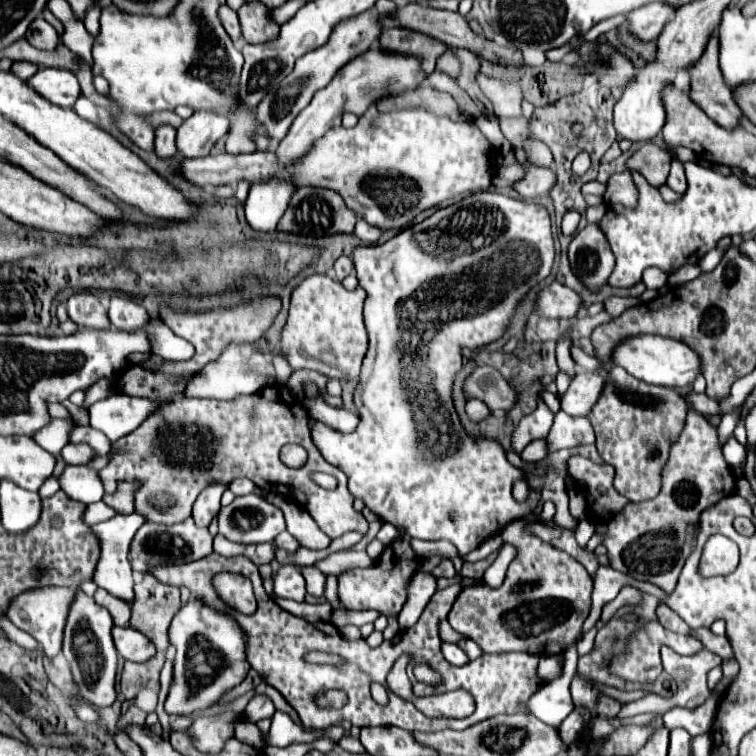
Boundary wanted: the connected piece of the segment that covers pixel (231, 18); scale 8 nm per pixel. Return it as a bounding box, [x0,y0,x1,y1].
[218,5,240,43]

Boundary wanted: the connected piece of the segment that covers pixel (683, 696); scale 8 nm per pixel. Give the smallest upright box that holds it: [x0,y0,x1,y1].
[656,646,722,709]

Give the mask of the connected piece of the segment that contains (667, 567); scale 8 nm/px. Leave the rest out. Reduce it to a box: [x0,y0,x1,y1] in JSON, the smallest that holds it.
[604,409,736,591]

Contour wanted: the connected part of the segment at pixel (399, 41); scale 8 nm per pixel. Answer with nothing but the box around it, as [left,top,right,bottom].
[380,25,448,73]

